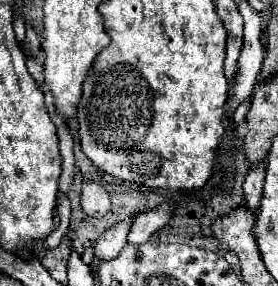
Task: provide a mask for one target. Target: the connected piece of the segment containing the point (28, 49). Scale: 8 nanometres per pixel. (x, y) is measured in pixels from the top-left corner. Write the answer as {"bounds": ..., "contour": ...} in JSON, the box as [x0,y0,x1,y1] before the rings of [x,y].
{"bounds":[21,26,39,56],"contour":[[[27,26],[27,36],[25,40],[21,42],[21,50],[27,54],[27,56],[39,56],[39,38],[35,34],[35,30],[31,26]]]}

